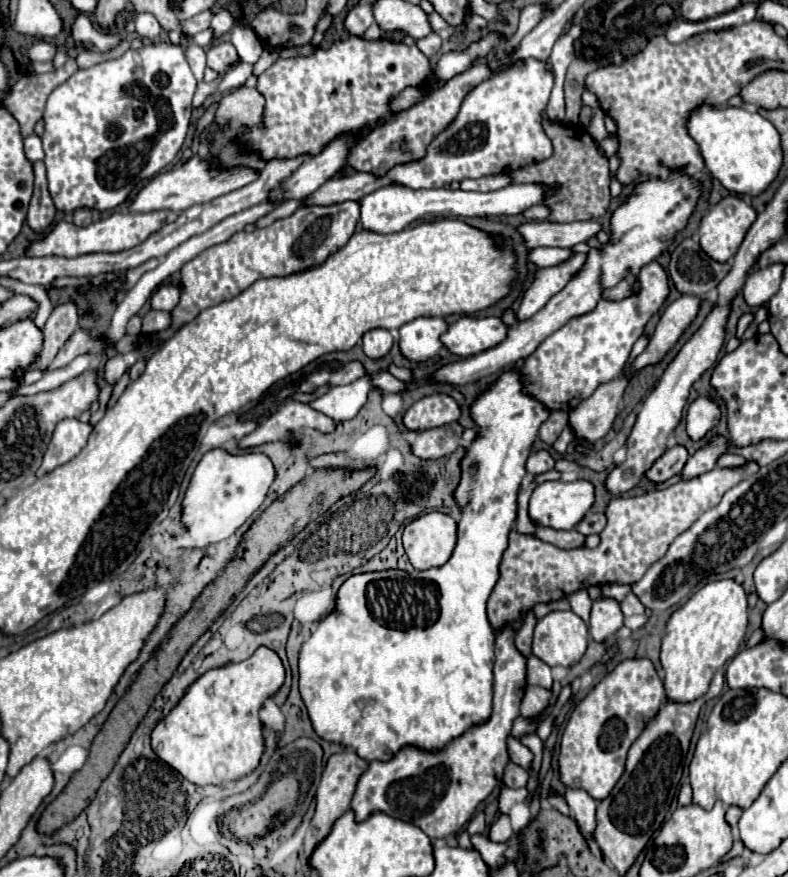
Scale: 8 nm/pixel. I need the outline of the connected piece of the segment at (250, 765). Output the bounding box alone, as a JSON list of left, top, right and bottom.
[152,647,286,785]

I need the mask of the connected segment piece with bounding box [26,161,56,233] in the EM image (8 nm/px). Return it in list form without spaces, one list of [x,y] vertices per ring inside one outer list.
[[[43,161],[34,163],[34,193],[27,213],[27,223],[38,233],[44,233],[56,215],[54,201],[48,191],[46,167]]]

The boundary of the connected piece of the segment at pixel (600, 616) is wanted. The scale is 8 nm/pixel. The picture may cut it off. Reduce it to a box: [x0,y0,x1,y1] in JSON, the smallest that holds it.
[590,599,622,643]

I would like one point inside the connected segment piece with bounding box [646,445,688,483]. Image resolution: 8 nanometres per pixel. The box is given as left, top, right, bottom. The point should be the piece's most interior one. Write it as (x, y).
(672, 461)

